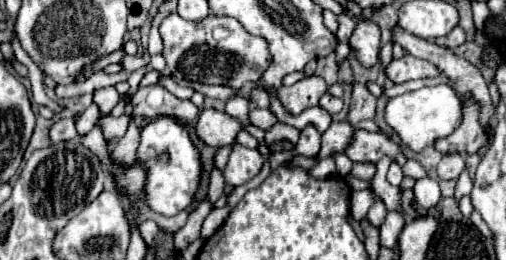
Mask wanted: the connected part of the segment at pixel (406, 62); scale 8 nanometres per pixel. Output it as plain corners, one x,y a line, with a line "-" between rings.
406,54
398,60
392,60
386,68
386,78
394,84
402,84
406,80
424,78
424,76
436,76
438,68
432,62
426,62
422,58
414,58
412,54

